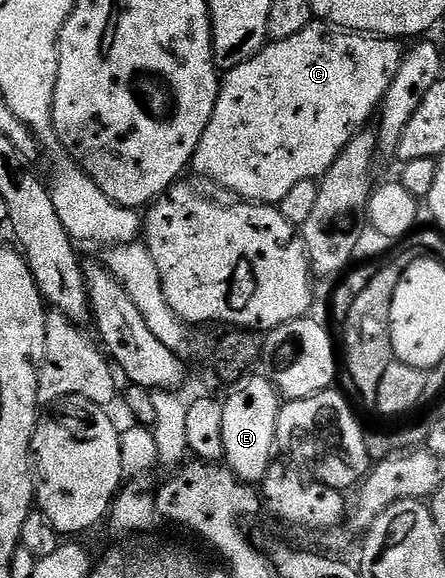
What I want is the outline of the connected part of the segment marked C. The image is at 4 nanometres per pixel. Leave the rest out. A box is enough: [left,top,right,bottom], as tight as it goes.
[193,22,404,206]

